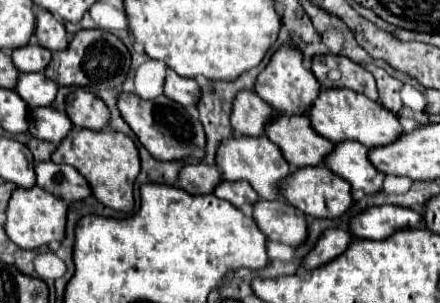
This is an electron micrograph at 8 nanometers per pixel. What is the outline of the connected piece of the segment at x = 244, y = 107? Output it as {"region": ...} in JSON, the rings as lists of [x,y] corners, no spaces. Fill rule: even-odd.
{"region":[[[238,93],[234,101],[234,113],[230,115],[230,123],[238,135],[248,137],[264,137],[266,121],[272,119],[274,109],[260,99],[256,93]]]}

